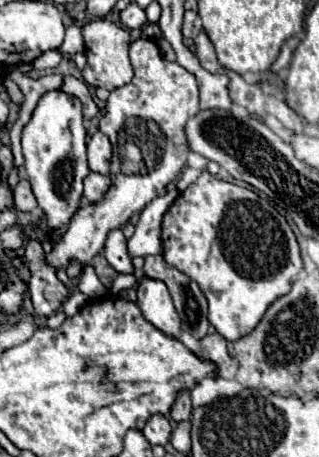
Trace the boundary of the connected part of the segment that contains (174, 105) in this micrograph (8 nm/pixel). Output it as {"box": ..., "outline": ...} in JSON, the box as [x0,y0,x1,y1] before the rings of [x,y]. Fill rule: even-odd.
{"box":[46,38,200,269],"outline":[[[141,38],[130,43],[129,57],[134,79],[110,93],[106,115],[100,119],[100,131],[108,135],[114,147],[110,169],[112,185],[98,203],[82,207],[70,219],[68,231],[58,243],[54,243],[52,253],[46,255],[48,263],[56,269],[66,269],[70,259],[78,259],[84,265],[94,255],[102,253],[108,231],[122,227],[154,197],[162,195],[166,187],[180,177],[186,165],[190,147],[184,137],[184,123],[200,111],[198,85],[194,75],[188,75],[188,71],[178,63],[167,61],[157,44],[149,40]],[[128,143],[140,151],[140,157],[128,157]]]}

